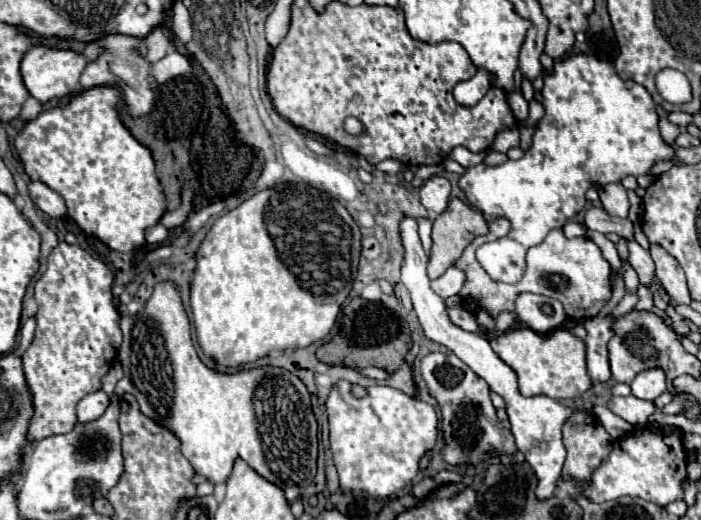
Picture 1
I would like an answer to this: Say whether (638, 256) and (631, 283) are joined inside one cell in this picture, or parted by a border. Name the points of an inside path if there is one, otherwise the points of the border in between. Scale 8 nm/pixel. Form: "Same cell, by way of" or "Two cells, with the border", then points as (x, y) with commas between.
Two cells, with the border (628, 261), (630, 262), (630, 265), (632, 265), (632, 267), (634, 268), (634, 271), (636, 271), (636, 273), (638, 274), (641, 284)

